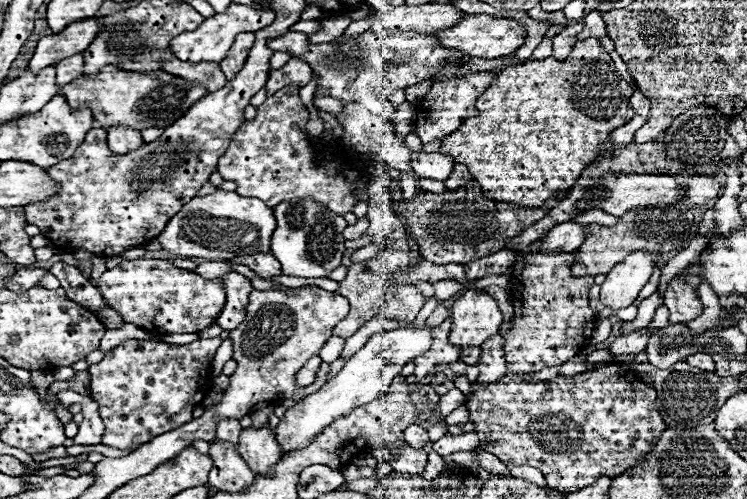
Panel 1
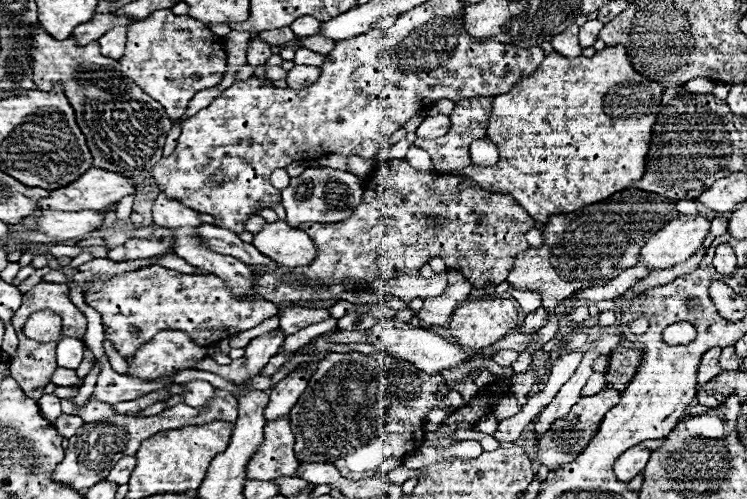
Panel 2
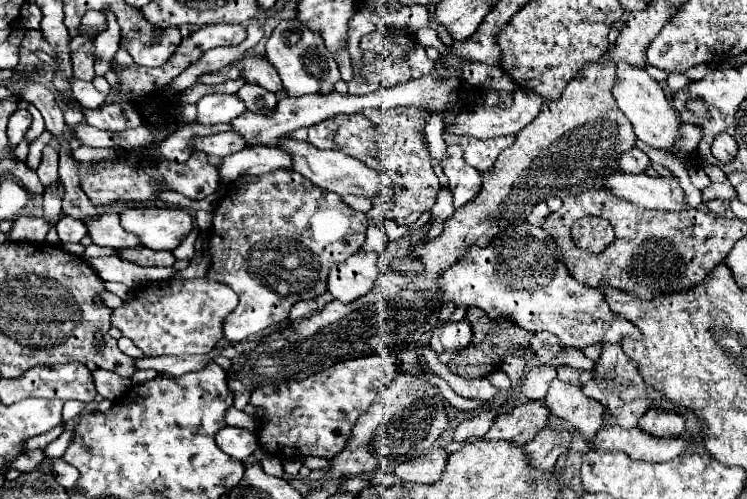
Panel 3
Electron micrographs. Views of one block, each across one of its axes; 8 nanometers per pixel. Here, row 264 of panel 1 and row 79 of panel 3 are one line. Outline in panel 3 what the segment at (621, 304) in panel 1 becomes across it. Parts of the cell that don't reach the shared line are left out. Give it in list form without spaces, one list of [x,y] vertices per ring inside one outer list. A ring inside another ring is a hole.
[[[616,62],[616,84],[612,88],[612,94],[616,98],[618,108],[632,122],[638,140],[642,140],[650,148],[662,148],[666,152],[672,152],[672,146],[680,138],[680,120],[670,102],[666,100],[662,86],[646,70],[632,66],[630,62]]]

